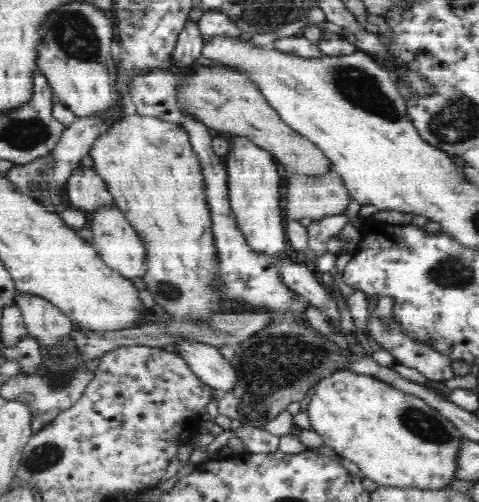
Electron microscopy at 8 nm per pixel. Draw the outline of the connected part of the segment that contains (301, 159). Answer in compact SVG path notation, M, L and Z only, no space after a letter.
M199 66L195 75L191 76L190 86L179 91L180 108L190 108L200 120L210 128L223 132L238 132L248 136L262 148L271 151L285 176L302 175L309 178L330 175L334 171L332 161L318 144L314 144L307 136L295 132L280 113L268 102L258 81L246 72L224 67Z

